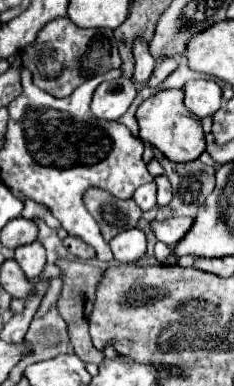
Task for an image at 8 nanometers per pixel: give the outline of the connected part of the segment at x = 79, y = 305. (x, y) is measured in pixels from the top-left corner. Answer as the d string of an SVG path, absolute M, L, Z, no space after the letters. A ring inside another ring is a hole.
M59 259L55 263L59 269L61 269L61 281L63 281L63 289L61 289L61 295L59 295L59 301L57 301L57 307L59 307L59 313L61 317L67 321L69 325L69 339L71 339L71 345L73 345L73 351L79 355L81 361L85 363L103 363L105 355L103 352L95 349L93 341L91 341L91 335L89 335L89 317L93 313L93 303L95 303L95 291L99 287L99 283L103 281L103 275L105 271L97 265L89 265L85 261L69 261L69 259Z

